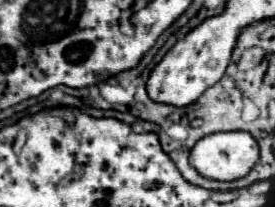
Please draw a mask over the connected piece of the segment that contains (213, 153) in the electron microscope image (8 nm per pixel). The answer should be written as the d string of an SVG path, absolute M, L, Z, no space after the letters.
M229 131L229 133L211 133L195 143L189 155L189 163L203 175L215 181L235 181L245 177L259 159L259 145L247 131Z

